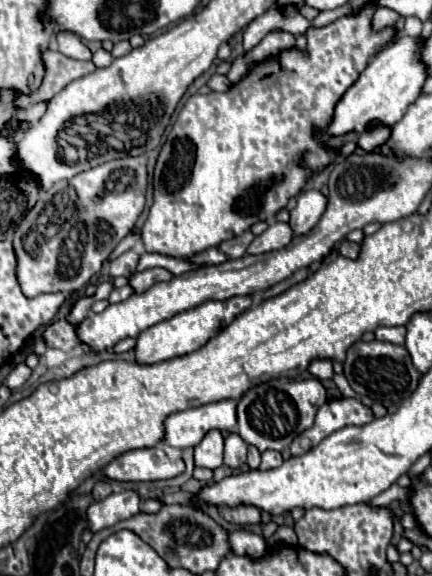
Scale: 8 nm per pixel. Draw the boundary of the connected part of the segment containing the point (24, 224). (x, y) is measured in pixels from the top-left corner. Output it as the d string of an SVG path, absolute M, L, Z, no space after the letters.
M146 156L122 158L100 164L92 170L80 172L70 180L56 182L50 190L40 194L36 206L24 216L14 234L14 252L18 258L18 280L26 296L44 292L72 292L80 290L102 268L102 262L118 246L118 242L132 230L146 204Z

